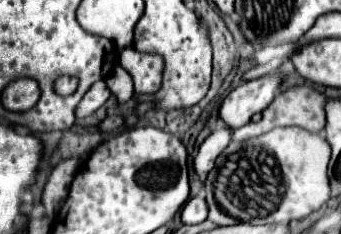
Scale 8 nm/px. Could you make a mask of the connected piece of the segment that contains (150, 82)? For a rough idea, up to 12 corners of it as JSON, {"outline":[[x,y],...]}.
{"outline":[[129,46],[119,65],[129,71],[135,92],[161,89],[163,58]]}

